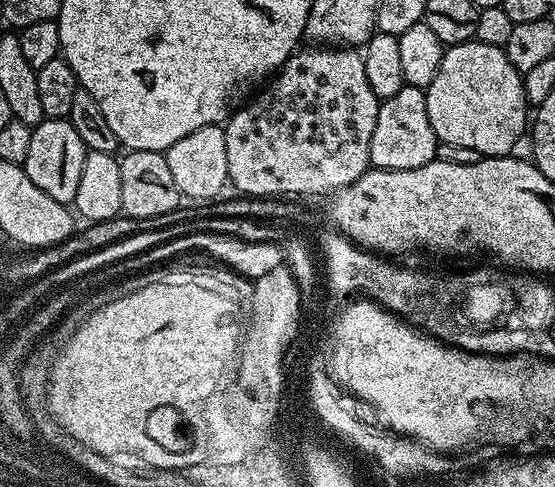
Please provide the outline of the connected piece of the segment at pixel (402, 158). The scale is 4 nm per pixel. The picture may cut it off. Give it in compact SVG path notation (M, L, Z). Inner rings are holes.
M404 85L381 102L374 137L370 137L370 164L382 169L418 169L436 158L437 137L426 113L425 88Z

